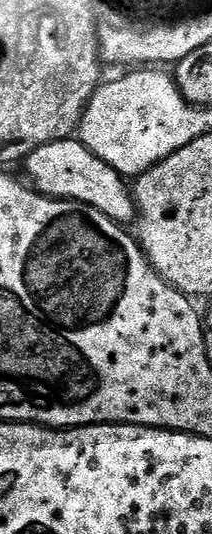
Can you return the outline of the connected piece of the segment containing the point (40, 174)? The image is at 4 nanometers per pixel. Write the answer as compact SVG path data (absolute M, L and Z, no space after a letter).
M70 137L51 141L35 149L24 160L23 167L29 174L28 182L46 197L54 199L74 199L77 203L86 203L99 213L111 217L116 223L129 225L135 219L135 204L130 184L107 161L95 157L91 149L81 144L80 138Z

